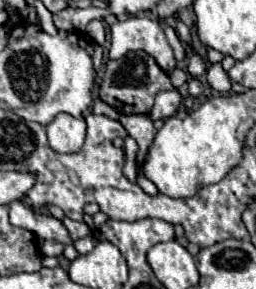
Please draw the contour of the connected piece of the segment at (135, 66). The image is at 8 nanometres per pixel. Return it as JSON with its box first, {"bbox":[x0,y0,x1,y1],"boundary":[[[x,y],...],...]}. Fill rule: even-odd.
{"bbox":[99,51,173,115],"boundary":[[[131,51],[125,57],[121,57],[119,61],[107,63],[103,81],[99,87],[99,97],[105,103],[119,107],[123,113],[143,113],[145,115],[145,113],[151,113],[155,95],[159,91],[167,91],[167,89],[173,89],[173,85],[169,81],[169,75],[159,69],[155,59],[143,51]],[[129,109],[133,109],[133,111],[129,111]]]}

